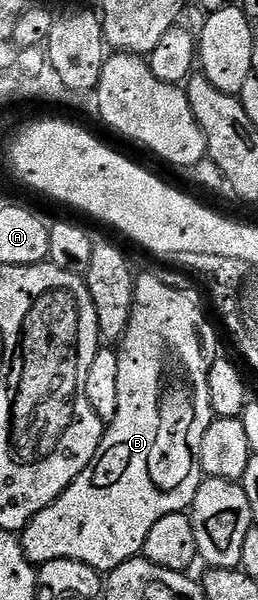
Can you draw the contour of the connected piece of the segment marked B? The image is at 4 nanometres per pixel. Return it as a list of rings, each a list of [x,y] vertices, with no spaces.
[[[138,275],[133,285],[131,318],[127,322],[124,336],[119,341],[116,354],[119,360],[119,410],[115,410],[115,418],[105,429],[105,436],[101,439],[96,458],[86,466],[83,474],[79,474],[79,478],[75,478],[75,482],[71,482],[71,486],[67,486],[67,490],[63,490],[63,494],[59,494],[59,498],[55,498],[55,502],[51,502],[51,506],[39,510],[39,514],[35,514],[35,518],[31,518],[26,528],[19,534],[25,557],[34,566],[40,566],[59,558],[71,558],[75,562],[83,562],[91,566],[102,574],[111,573],[123,562],[140,557],[144,553],[147,534],[151,534],[151,526],[155,526],[159,518],[167,518],[167,514],[192,509],[193,499],[203,479],[199,462],[199,446],[203,446],[203,434],[207,434],[207,426],[211,426],[211,422],[215,419],[211,410],[211,390],[207,390],[207,374],[211,374],[213,361],[219,356],[217,332],[213,329],[212,322],[205,317],[200,302],[191,293],[180,292],[179,289],[164,284],[157,276]]]

